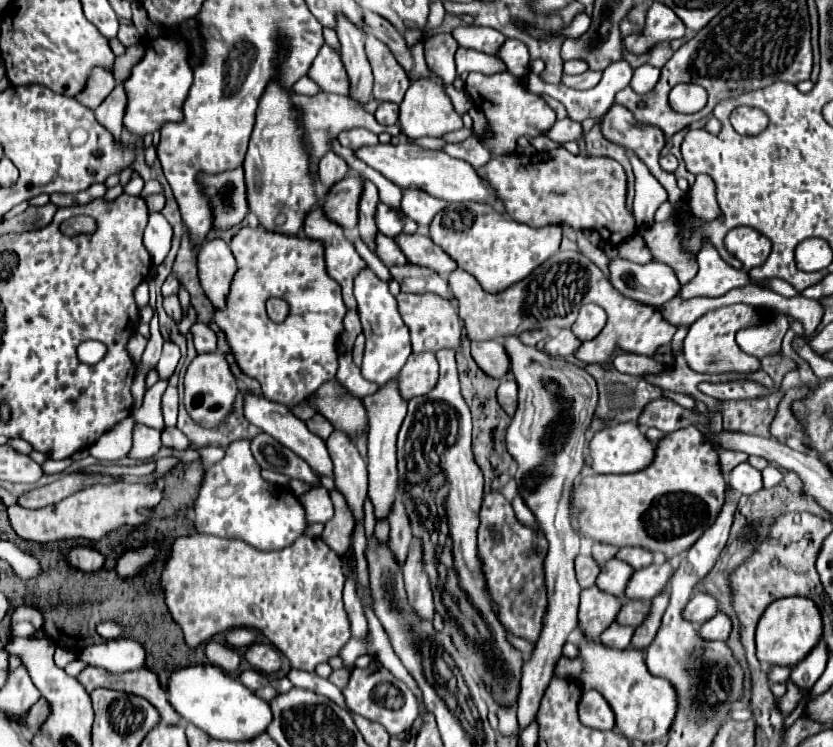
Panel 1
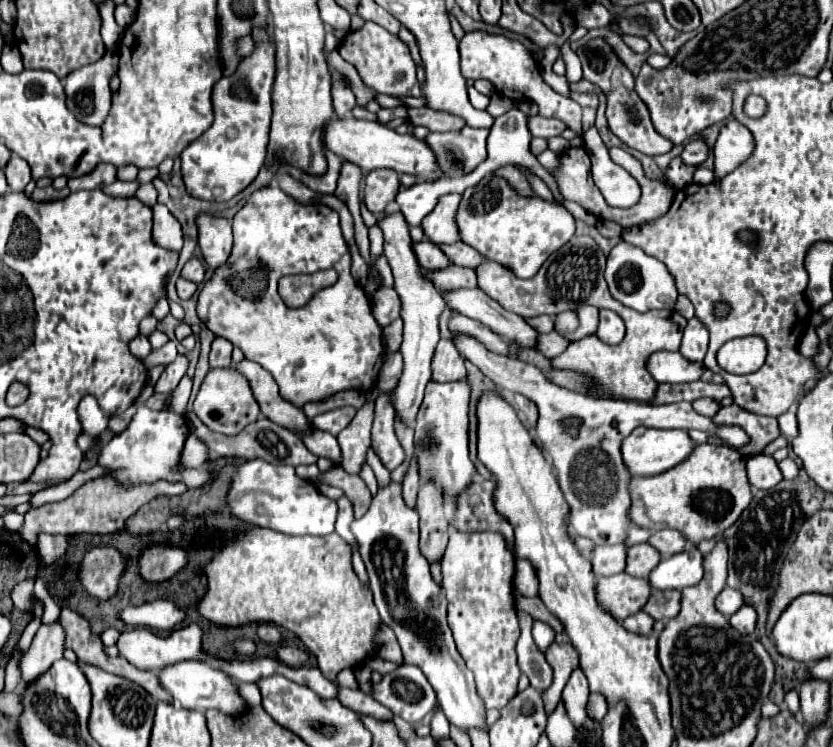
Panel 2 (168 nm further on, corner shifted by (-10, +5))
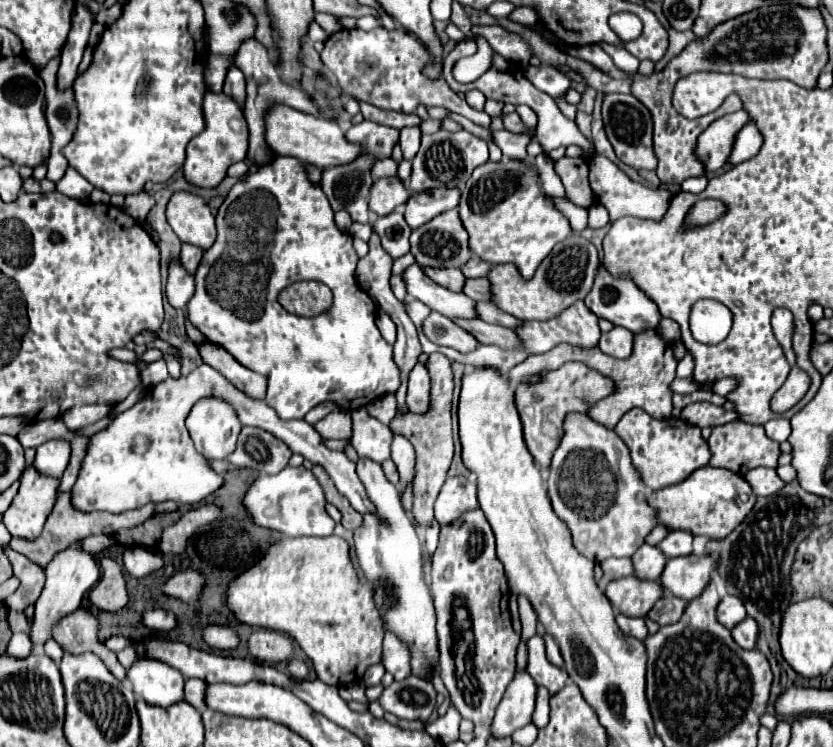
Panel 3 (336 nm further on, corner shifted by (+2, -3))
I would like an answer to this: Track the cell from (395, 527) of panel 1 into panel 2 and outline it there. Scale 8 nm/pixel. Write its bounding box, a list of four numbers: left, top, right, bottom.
[402,461,420,507]

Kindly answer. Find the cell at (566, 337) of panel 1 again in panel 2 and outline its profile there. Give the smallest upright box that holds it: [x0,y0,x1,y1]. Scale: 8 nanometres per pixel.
[538,331,568,357]

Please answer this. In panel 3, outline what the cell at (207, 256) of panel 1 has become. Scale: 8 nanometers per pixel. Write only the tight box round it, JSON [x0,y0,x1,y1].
[166,191,216,249]

